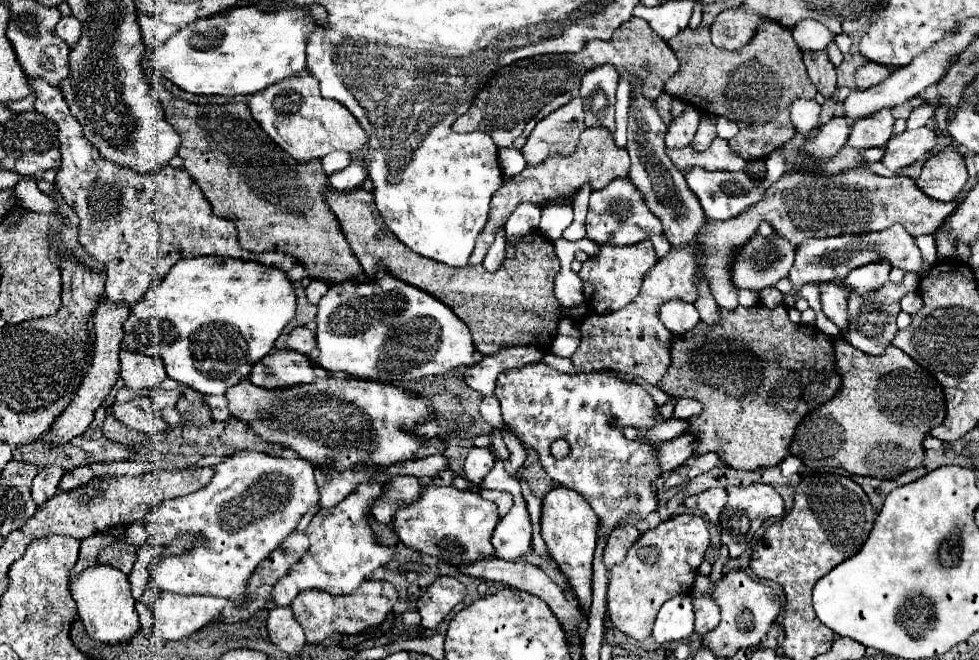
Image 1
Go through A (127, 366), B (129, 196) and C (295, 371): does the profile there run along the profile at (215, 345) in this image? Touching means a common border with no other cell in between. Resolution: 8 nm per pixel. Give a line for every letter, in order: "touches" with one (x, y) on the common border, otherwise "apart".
A: touches (150, 356)
B: touches (210, 255)
C: touches (260, 360)

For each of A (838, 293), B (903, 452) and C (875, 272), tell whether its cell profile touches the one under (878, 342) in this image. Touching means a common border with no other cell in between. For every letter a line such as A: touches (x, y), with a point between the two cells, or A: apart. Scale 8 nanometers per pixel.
A: touches (846, 311)
B: touches (861, 350)
C: touches (868, 291)

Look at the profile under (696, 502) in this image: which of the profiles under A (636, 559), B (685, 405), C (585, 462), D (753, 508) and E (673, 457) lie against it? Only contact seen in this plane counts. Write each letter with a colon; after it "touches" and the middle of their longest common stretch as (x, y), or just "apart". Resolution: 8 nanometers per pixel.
A: touches (704, 518)
B: apart
C: apart
D: touches (724, 507)
E: apart

